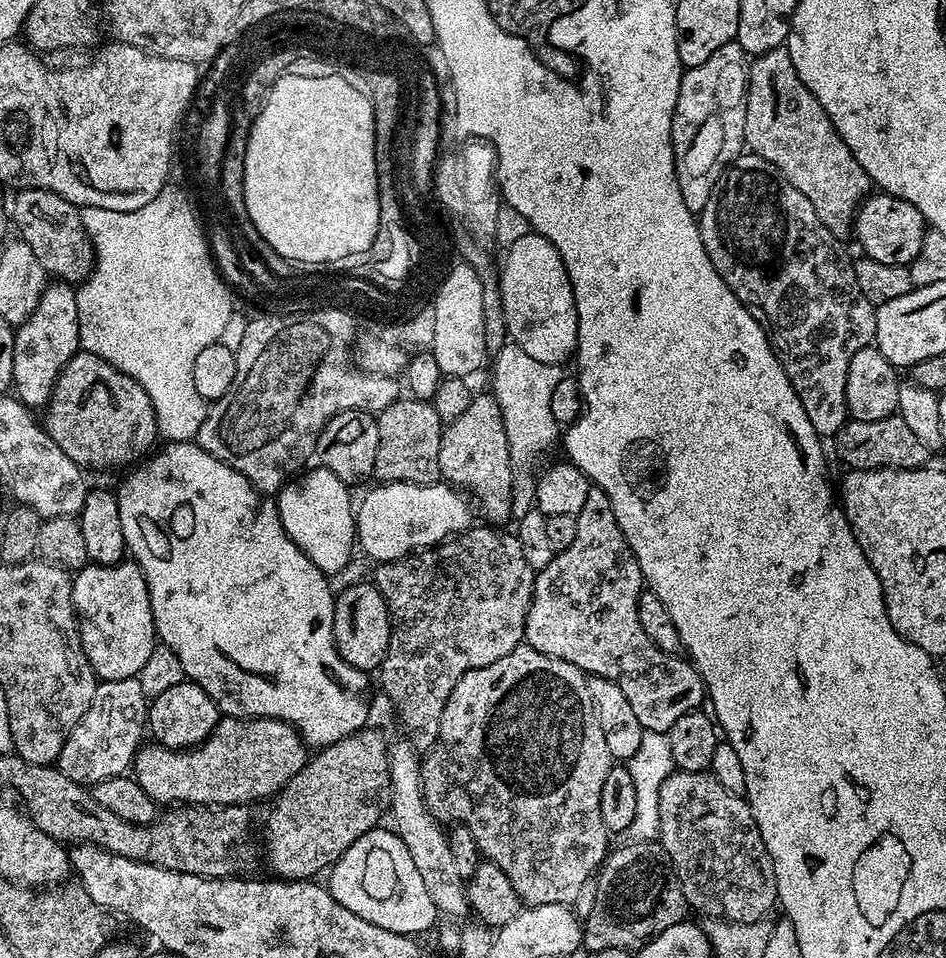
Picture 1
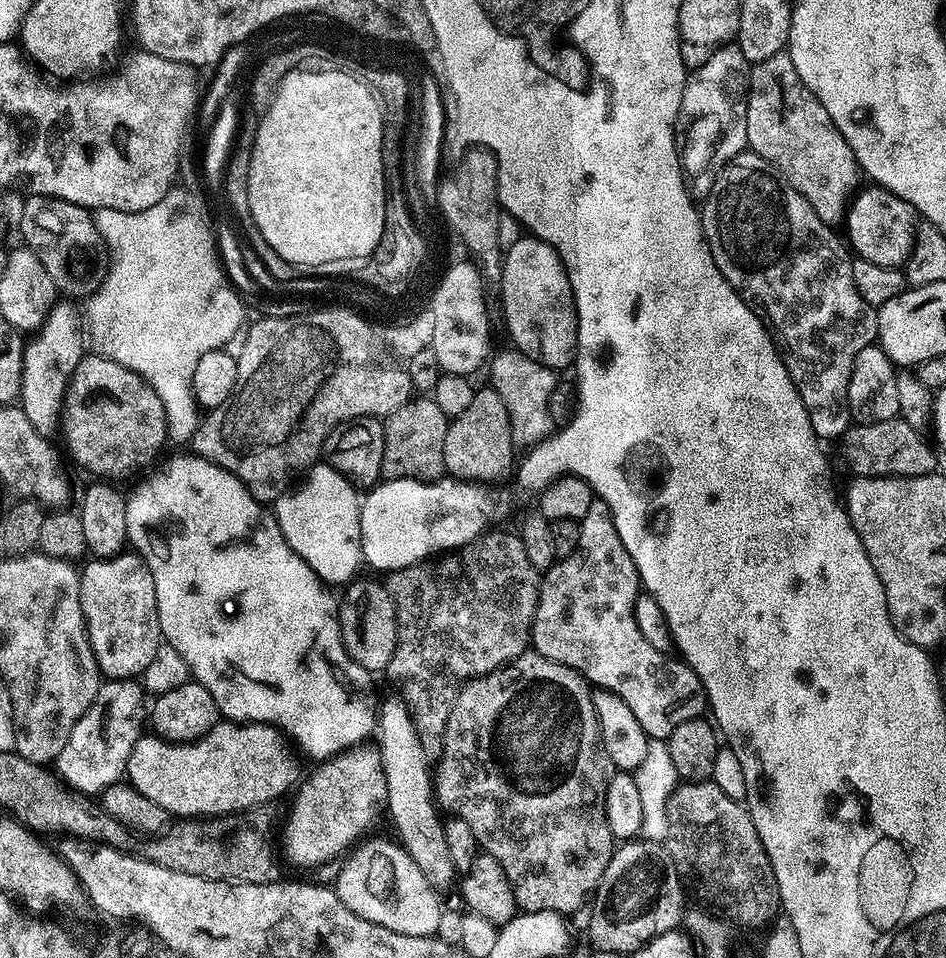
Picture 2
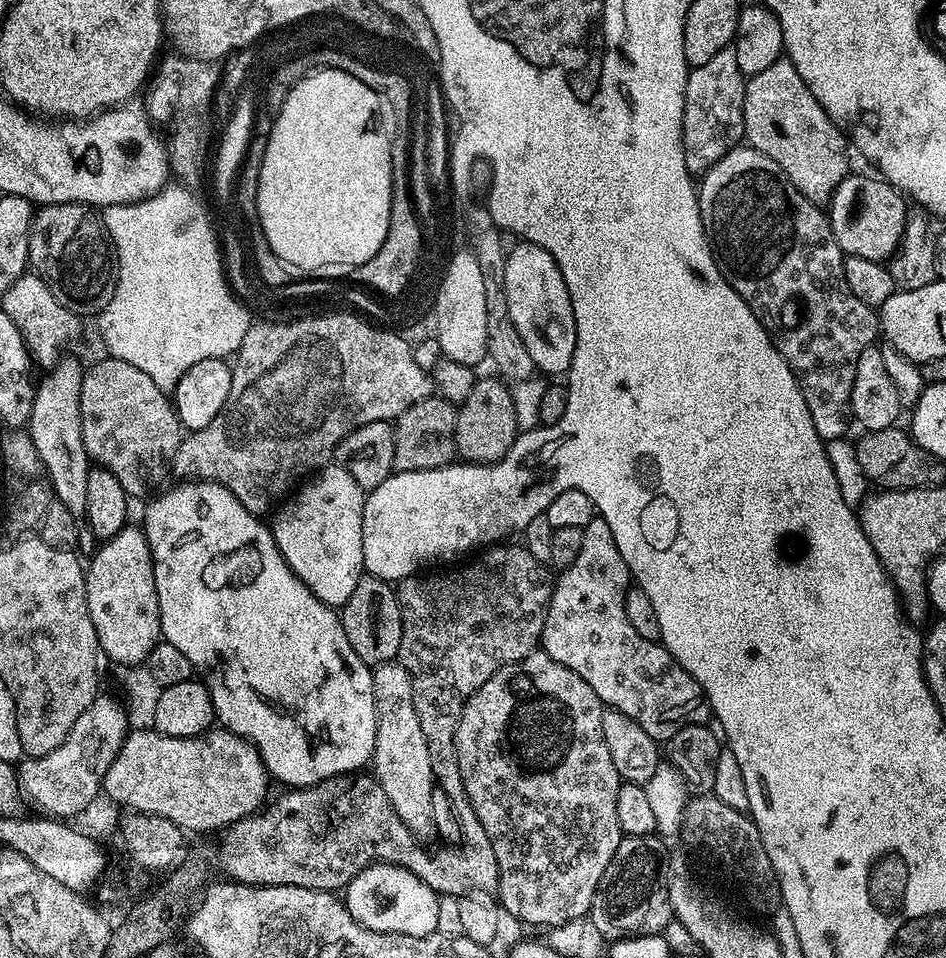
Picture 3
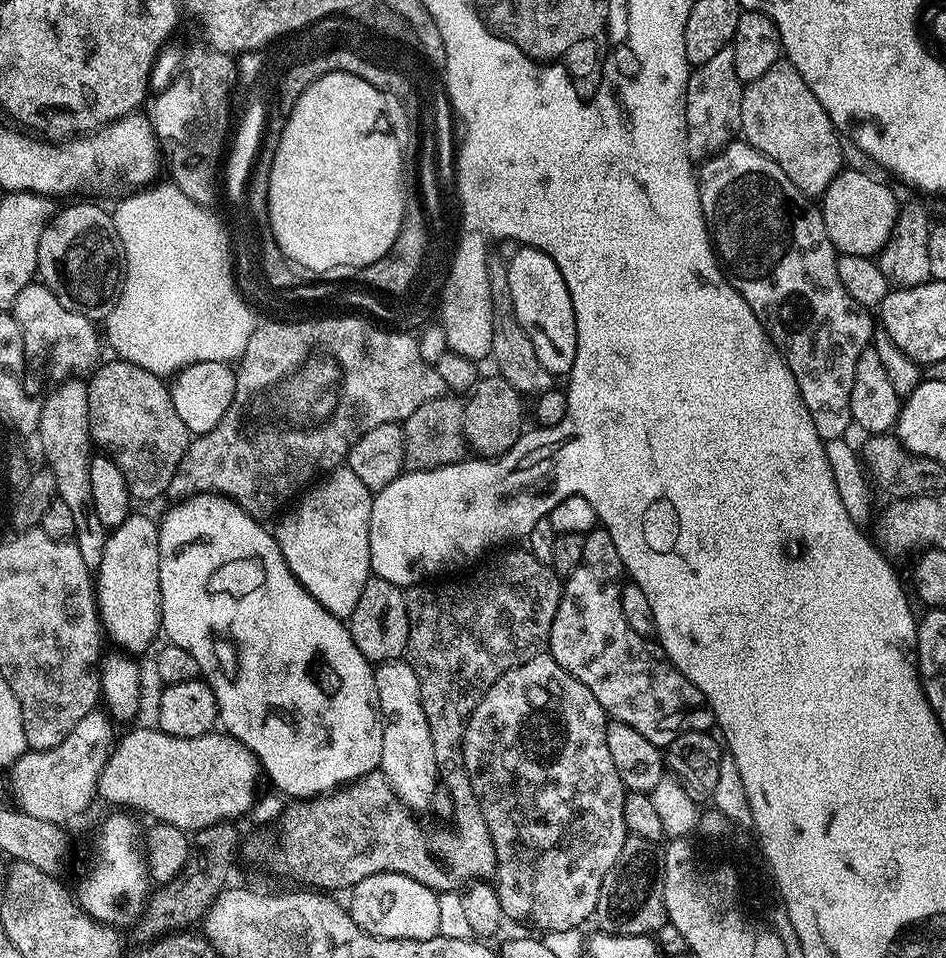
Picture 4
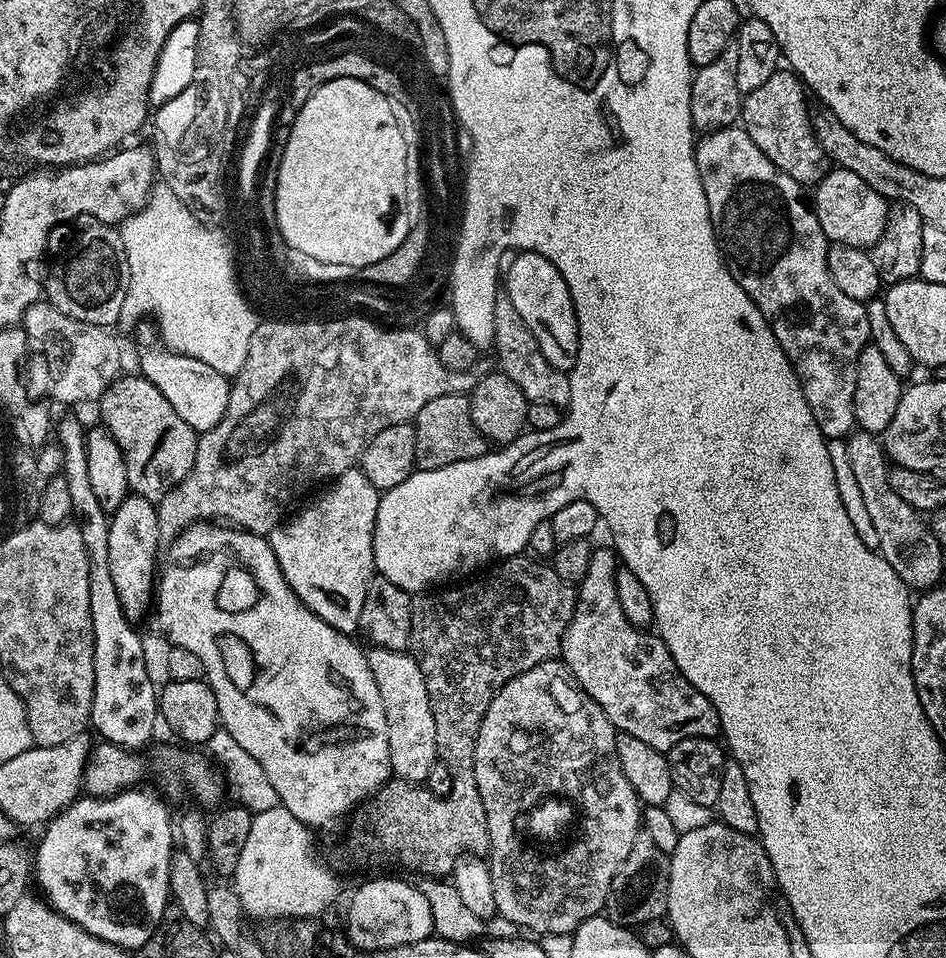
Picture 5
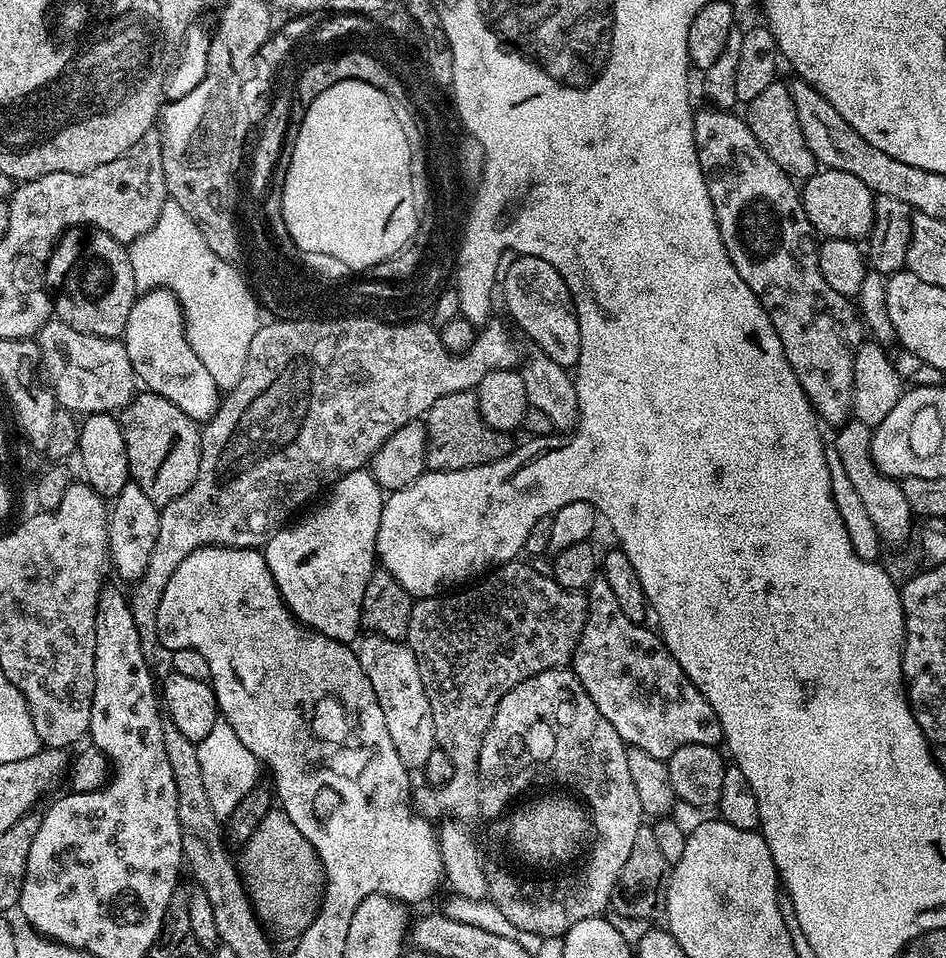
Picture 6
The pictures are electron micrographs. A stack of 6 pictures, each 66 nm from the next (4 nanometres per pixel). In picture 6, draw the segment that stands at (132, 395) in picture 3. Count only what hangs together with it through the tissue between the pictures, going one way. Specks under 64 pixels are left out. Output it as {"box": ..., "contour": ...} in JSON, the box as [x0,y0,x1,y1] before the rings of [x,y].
{"box":[118,391,200,509],"contour":[[[141,391],[133,396],[118,416],[122,434],[126,438],[126,458],[131,483],[137,484],[159,509],[165,508],[174,498],[186,494],[198,478],[200,465],[200,433],[197,421],[178,410],[174,402],[156,392]]]}

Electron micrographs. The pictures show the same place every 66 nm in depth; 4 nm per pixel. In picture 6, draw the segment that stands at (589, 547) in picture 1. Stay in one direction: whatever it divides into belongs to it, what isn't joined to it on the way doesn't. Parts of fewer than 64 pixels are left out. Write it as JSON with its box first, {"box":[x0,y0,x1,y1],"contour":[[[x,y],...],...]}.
{"box":[570,578,725,762],"contour":[[[603,578],[593,580],[586,590],[586,595],[588,613],[580,640],[576,643],[576,652],[572,655],[570,668],[575,672],[578,682],[582,682],[586,694],[590,694],[594,706],[598,706],[602,718],[606,718],[606,722],[610,722],[610,726],[618,730],[625,745],[628,748],[646,750],[646,754],[665,762],[671,758],[674,750],[681,746],[719,745],[725,734],[718,722],[718,714],[714,714],[710,702],[702,698],[694,682],[686,678],[682,666],[678,666],[663,639],[655,631],[652,633],[648,626],[630,622],[630,618],[622,614],[614,598],[614,590],[610,590],[610,582]]]}

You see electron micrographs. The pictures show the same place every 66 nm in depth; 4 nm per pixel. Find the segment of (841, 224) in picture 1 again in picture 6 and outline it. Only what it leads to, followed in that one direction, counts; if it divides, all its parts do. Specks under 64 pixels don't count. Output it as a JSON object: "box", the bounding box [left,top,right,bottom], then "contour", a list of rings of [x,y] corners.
{"box":[746,82,818,182],"contour":[[[777,82],[766,86],[758,98],[747,101],[746,119],[754,138],[758,138],[758,146],[766,150],[766,154],[793,181],[803,182],[818,170],[814,154],[810,154],[810,146],[806,146],[806,138],[802,138],[802,126],[798,126],[798,114],[794,100],[790,98],[787,83]]]}

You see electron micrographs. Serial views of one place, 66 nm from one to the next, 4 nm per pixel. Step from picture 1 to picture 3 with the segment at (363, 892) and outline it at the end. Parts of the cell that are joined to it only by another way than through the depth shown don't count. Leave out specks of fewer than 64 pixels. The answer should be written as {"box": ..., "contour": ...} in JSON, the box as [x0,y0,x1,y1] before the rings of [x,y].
{"box":[342,864,440,936],"contour":[[[372,864],[362,869],[349,882],[342,899],[357,922],[379,932],[431,936],[438,926],[440,896],[413,872],[397,864]]]}

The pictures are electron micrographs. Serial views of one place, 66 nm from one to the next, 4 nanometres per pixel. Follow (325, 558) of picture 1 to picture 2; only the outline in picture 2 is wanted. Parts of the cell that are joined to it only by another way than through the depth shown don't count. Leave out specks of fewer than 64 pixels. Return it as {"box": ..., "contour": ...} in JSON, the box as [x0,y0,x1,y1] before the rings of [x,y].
{"box":[274,462,362,586],"contour":[[[327,462],[313,464],[303,483],[285,492],[274,502],[274,515],[278,526],[290,550],[294,550],[294,554],[298,554],[302,562],[306,562],[306,566],[318,579],[329,586],[347,585],[359,573],[356,571],[362,568],[361,493],[352,481],[347,480],[337,468]]]}

